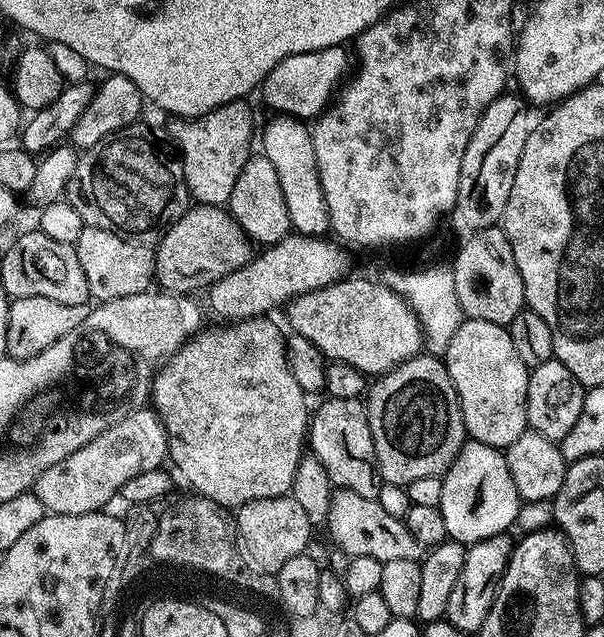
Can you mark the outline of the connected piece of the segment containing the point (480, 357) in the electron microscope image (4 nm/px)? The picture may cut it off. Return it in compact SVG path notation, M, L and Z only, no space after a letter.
M465 318L458 333L450 337L450 345L442 358L450 373L450 381L454 385L456 395L460 399L465 432L475 442L507 449L514 441L518 441L518 437L522 437L524 431L529 430L526 393L530 368L524 364L522 357L518 357L518 349L514 349L514 341L510 341L507 327L499 327L490 321Z

